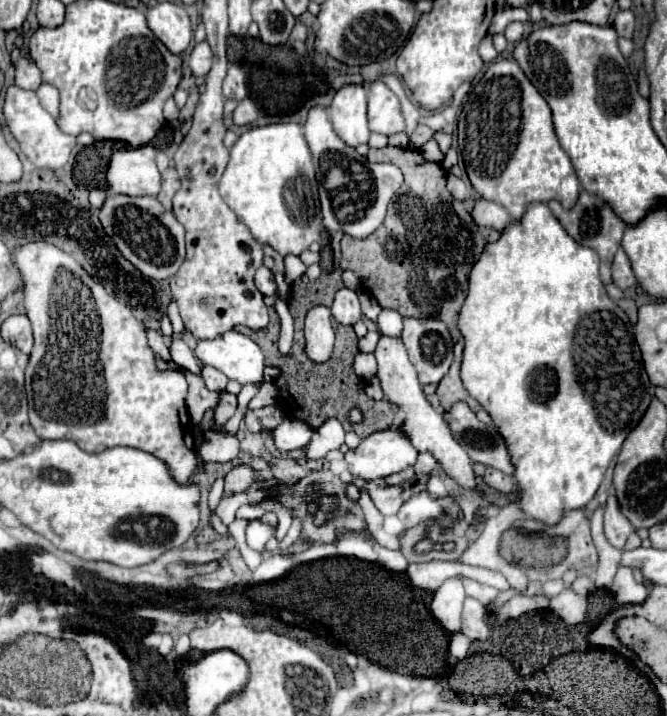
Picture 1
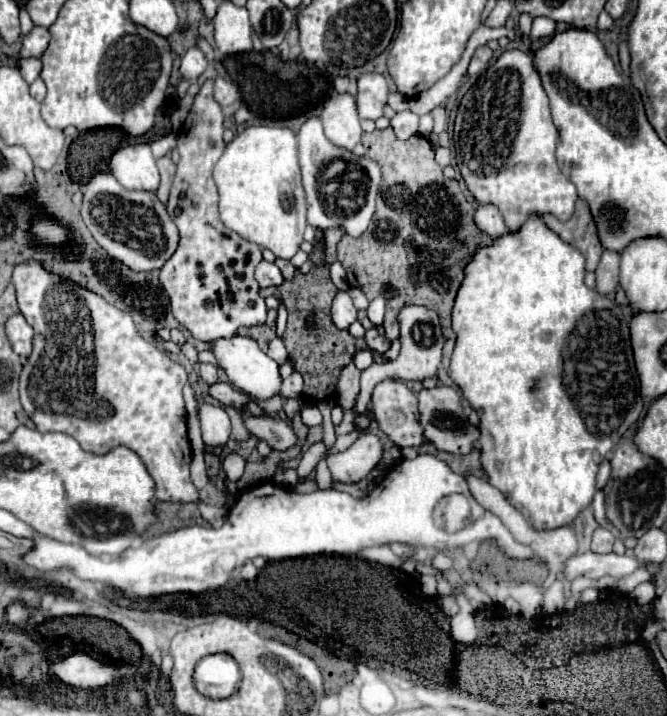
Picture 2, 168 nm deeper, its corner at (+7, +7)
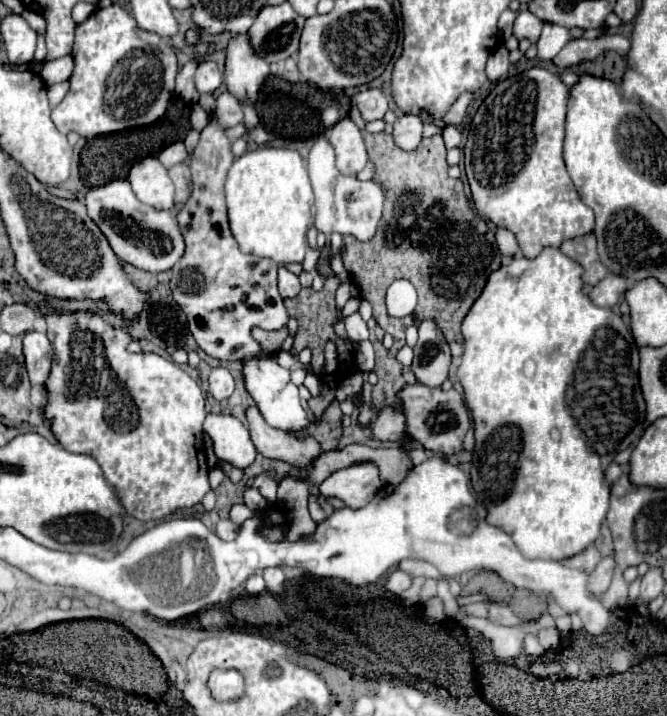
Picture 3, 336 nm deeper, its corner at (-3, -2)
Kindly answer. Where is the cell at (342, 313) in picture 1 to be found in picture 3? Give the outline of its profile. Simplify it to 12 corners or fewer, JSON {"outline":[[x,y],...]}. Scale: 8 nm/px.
{"outline":[[360,313],[346,317],[346,331],[354,343],[368,339]]}

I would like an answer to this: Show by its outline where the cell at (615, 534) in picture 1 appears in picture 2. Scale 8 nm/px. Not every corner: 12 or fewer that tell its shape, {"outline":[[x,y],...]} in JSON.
{"outline":[[598,526],[592,538],[594,552],[612,552],[614,534]]}

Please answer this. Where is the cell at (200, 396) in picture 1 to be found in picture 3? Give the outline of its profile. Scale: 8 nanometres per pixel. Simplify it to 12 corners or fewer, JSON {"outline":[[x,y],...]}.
{"outline":[[258,407],[246,417],[252,443],[264,457],[312,469],[322,447],[314,437],[270,427]]}

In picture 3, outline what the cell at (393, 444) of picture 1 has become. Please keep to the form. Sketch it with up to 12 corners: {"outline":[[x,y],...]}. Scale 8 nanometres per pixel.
{"outline":[[372,463],[332,473],[324,497],[336,497],[350,509],[372,501],[382,487]]}

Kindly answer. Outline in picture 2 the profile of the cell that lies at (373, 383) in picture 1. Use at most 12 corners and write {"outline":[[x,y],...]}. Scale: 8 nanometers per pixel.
{"outline":[[398,312],[400,356],[362,372],[352,412],[364,414],[386,378],[424,380],[442,360],[438,314]]}

